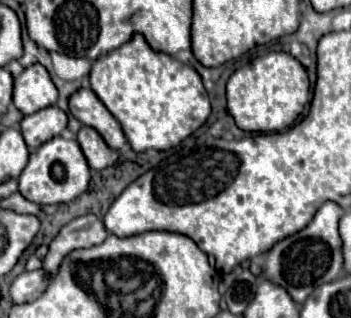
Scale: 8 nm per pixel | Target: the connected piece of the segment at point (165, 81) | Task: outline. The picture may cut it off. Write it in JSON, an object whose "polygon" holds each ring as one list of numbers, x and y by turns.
{"polygon":[[134,36,130,42,122,44,120,48,108,52,106,56,98,58,90,70,90,86,94,94,100,98,100,102,110,110,110,114,120,122,128,144,136,152,146,152,150,148,154,150,168,150,180,144,186,136,196,132,210,114,210,102,206,88,202,86,202,78,194,68,188,64,162,54,154,52,142,36]]}

